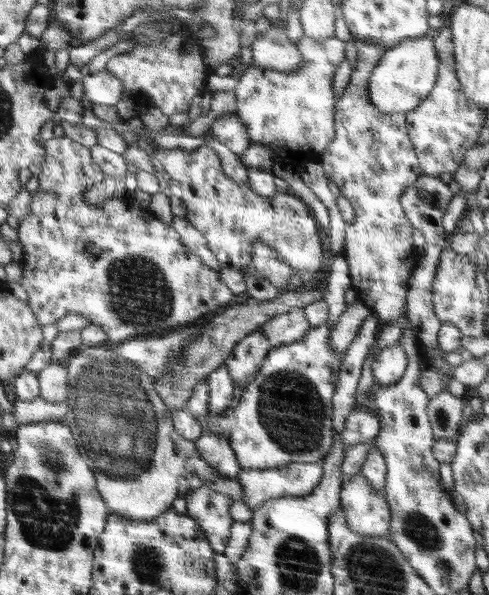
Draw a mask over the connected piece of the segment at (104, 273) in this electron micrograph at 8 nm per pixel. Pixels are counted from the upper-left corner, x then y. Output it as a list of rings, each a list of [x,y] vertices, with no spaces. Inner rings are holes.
[[[65,136],[49,140],[45,147],[48,158],[38,176],[38,189],[32,196],[29,214],[20,219],[17,228],[25,248],[20,284],[41,328],[67,314],[82,314],[107,333],[107,340],[125,342],[161,336],[201,316],[214,317],[221,304],[233,300],[233,293],[219,277],[221,271],[203,264],[181,243],[173,226],[161,222],[153,211],[139,208],[129,197],[113,197],[99,206],[90,206],[84,200],[84,190],[105,178],[101,168],[93,163],[91,148]]]

